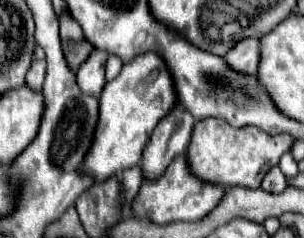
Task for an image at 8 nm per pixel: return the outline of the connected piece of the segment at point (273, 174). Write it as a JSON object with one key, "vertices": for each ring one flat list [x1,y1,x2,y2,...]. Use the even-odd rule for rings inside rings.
{"vertices":[[273,167,273,169,265,175,265,179,263,179,263,183,261,183,261,189,267,191,267,193,283,193,285,187,287,187,287,183,285,183,285,177,283,177,283,173,281,173,279,167]]}

